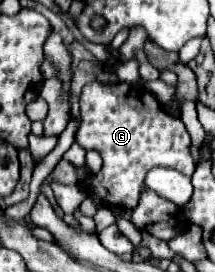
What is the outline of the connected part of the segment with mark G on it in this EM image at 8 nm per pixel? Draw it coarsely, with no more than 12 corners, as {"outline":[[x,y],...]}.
{"outline":[[90,82],[76,142],[82,182],[136,208],[154,166],[192,174],[190,134],[140,84]]}

